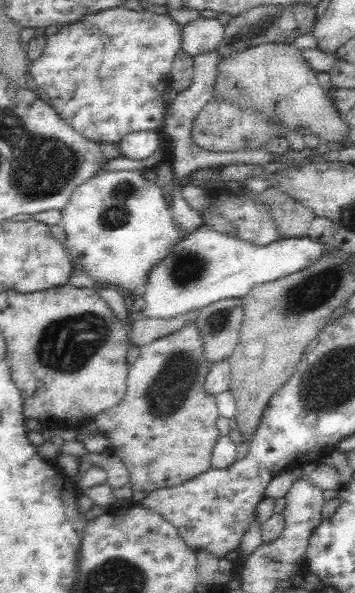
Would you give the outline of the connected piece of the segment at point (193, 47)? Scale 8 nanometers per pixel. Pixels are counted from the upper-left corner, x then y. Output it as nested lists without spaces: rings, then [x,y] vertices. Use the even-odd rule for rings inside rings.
[[[199,18],[183,27],[183,39],[181,50],[190,57],[196,57],[200,53],[206,53],[216,49],[218,42],[223,39],[224,26],[217,19]]]

